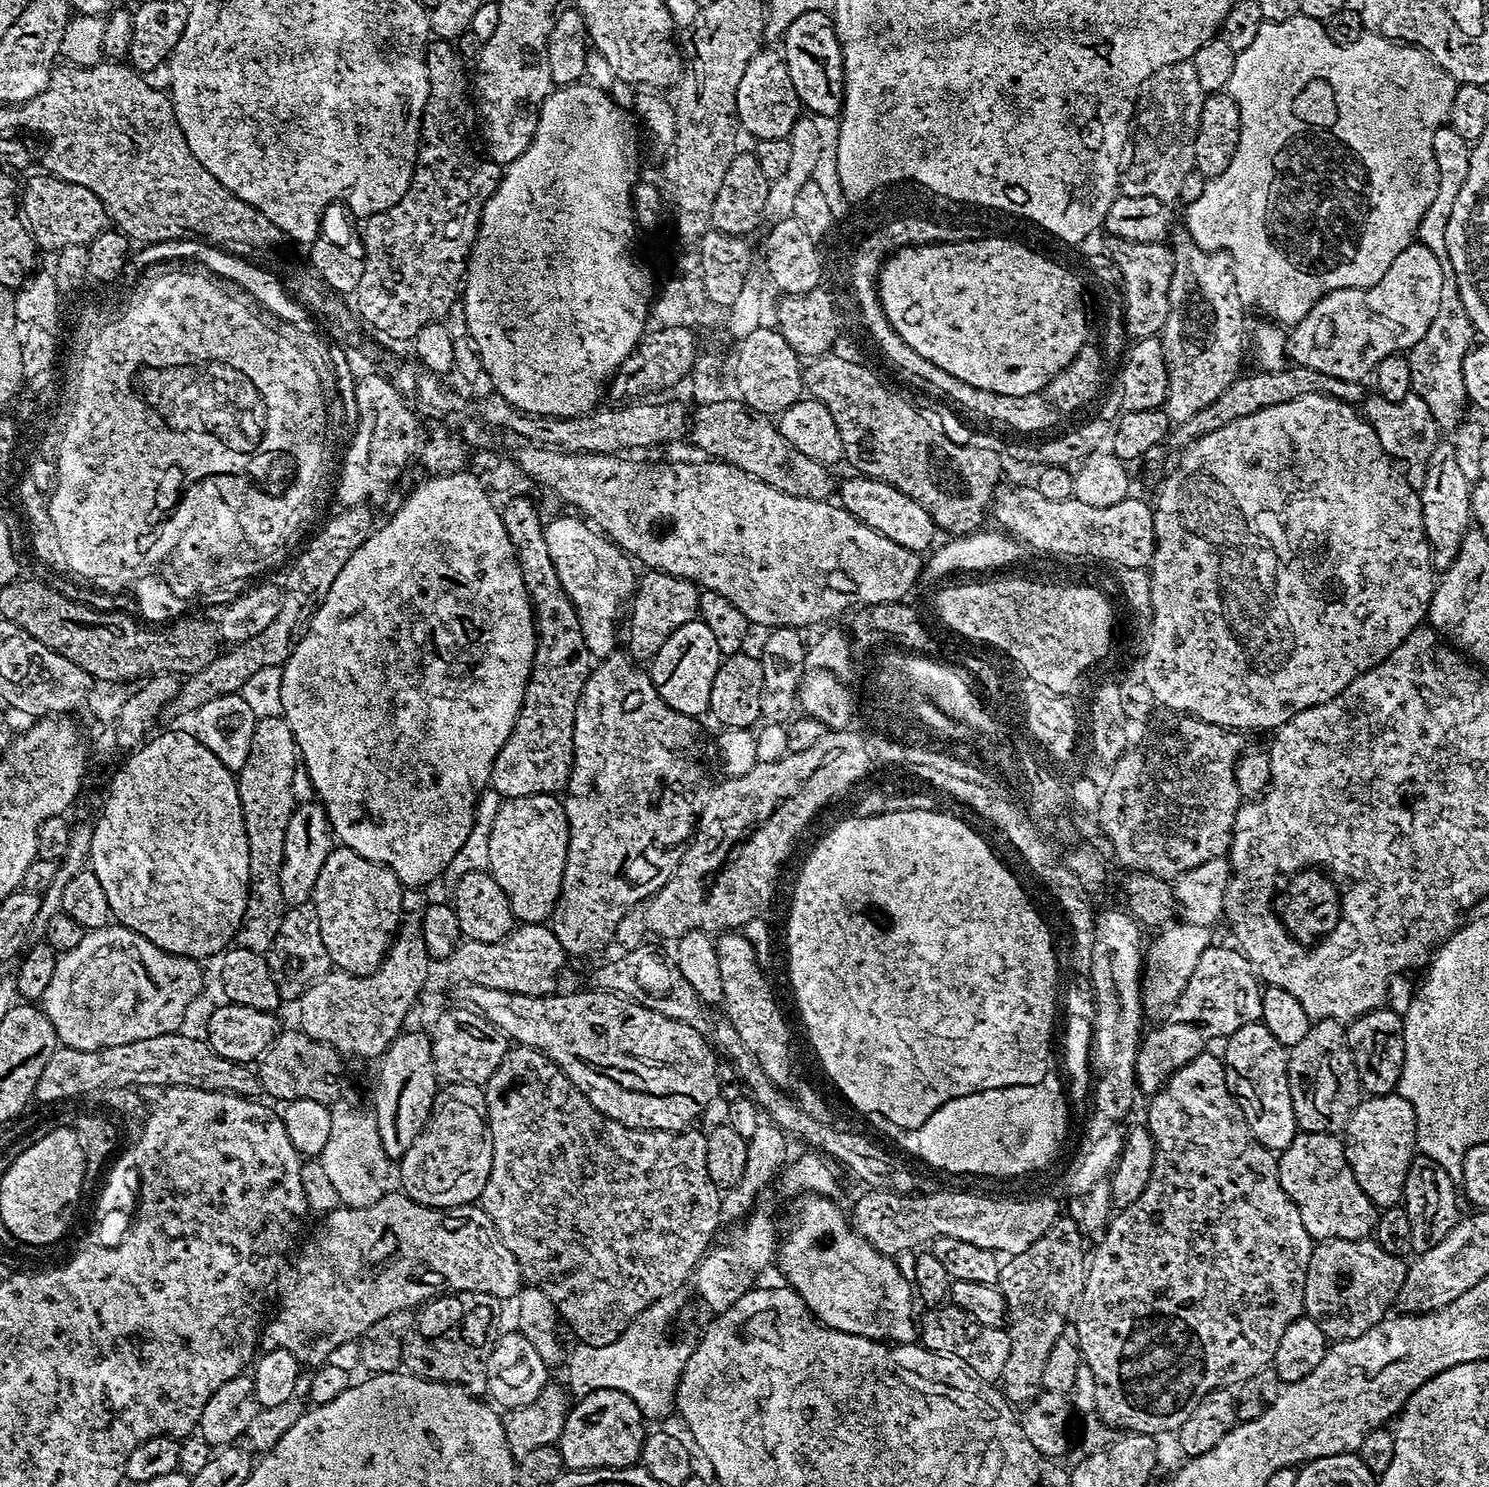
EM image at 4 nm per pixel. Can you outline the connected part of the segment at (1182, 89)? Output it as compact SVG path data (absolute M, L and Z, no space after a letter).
M1191 59L1179 60L1162 66L1142 82L1136 98L1136 115L1132 118L1130 147L1120 170L1119 195L1130 198L1158 198L1163 204L1172 206L1181 193L1181 181L1195 169L1194 138L1198 134L1198 118L1202 118L1202 102L1206 93L1198 86L1198 77Z

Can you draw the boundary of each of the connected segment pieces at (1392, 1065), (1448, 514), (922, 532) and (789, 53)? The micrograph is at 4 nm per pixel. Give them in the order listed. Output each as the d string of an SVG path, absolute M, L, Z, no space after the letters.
M1381 1006L1351 1021L1346 1031L1361 1089L1369 1096L1385 1096L1397 1091L1404 1061L1403 1015L1395 1013L1387 1006Z
M1437 442L1422 466L1424 477L1418 483L1422 526L1432 551L1433 569L1449 568L1460 549L1464 533L1473 523L1470 481L1457 465L1452 442Z
M852 474L841 488L839 485L838 496L839 492L839 507L870 526L870 530L878 530L878 534L890 538L890 542L898 542L898 546L906 546L906 550L921 554L927 553L937 543L938 529L930 514L926 514L926 510L922 510L914 498L902 494L902 490L881 480L872 480L869 476Z
M807 12L794 18L784 32L782 55L801 105L816 118L839 117L844 103L844 63L833 17L826 12Z

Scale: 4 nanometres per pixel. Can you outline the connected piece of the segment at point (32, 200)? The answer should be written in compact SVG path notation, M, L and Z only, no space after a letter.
M39 174L23 181L18 196L18 207L24 217L24 223L36 242L37 249L57 254L66 246L88 245L99 232L105 231L109 223L108 211L91 190L78 186L74 182L59 180L56 176Z

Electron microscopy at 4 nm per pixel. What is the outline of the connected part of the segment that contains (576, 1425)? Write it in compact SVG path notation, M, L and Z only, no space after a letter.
M594 1390L579 1397L568 1409L566 1426L558 1441L565 1465L572 1470L633 1467L644 1445L643 1419L637 1404L618 1390Z

